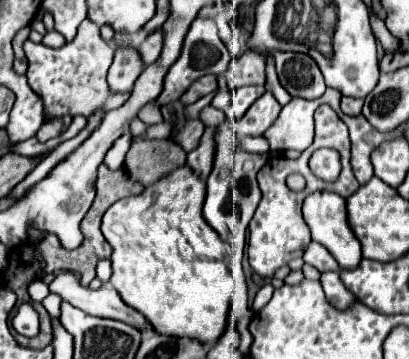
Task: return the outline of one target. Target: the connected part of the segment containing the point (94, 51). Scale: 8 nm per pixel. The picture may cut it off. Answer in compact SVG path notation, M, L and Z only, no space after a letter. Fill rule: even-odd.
M85 18L81 22L81 26L77 30L77 36L71 42L67 42L65 46L57 48L57 50L49 48L45 44L35 44L31 40L25 42L23 50L25 50L25 56L27 56L27 64L29 64L29 68L27 68L27 82L33 88L33 92L43 98L45 112L47 112L45 118L57 118L57 116L63 116L63 114L71 114L71 116L83 114L83 116L89 116L95 110L101 110L105 114L109 110L117 108L117 106L122 106L129 98L129 94L113 94L109 90L105 76L107 76L107 70L111 66L115 50L111 48L109 42L105 42L101 38L97 22L93 22L89 18Z

